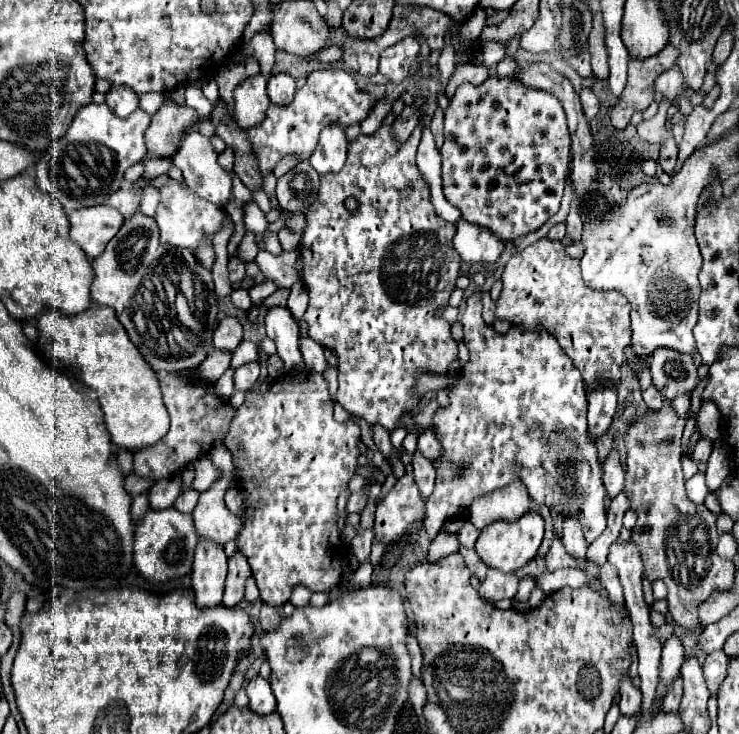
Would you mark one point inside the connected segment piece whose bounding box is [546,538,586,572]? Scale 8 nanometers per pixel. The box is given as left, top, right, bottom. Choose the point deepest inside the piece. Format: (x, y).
(557, 557)

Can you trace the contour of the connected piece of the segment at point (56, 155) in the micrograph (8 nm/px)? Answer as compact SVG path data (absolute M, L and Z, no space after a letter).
M106 104L84 106L74 116L66 136L40 154L36 162L38 186L62 204L66 212L104 204L122 186L126 168L144 160L144 132L148 126L150 116L140 108L128 118L118 118Z

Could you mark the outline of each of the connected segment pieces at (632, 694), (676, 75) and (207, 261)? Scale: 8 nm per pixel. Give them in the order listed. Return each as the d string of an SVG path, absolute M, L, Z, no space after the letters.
M624 676L622 684L620 684L620 704L618 704L620 714L622 716L634 716L634 714L638 714L640 704L642 704L640 690L632 686L632 680L628 676Z
M672 66L670 70L662 72L660 78L658 78L656 84L654 84L654 90L656 90L658 94L662 94L662 98L666 98L666 100L670 100L670 102L674 102L680 94L684 94L686 88L688 88L688 86L684 84L682 72L680 72L678 66Z
M204 240L198 248L194 248L192 250L194 252L194 256L198 258L198 262L204 266L204 268L212 268L214 266L214 250L212 250L212 244L210 244L210 240Z

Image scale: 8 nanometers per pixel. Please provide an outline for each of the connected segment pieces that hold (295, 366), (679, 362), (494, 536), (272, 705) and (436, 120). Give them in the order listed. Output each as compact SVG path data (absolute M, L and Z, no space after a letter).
M272 306L264 318L266 334L276 342L278 356L284 360L284 370L302 370L302 352L298 348L298 324L286 306Z
M660 348L650 356L650 370L652 382L662 392L664 398L676 398L680 394L692 394L698 386L696 366L690 354Z
M528 510L516 522L494 522L494 524L486 526L480 532L480 538L476 542L476 552L486 566L502 570L502 572L516 572L518 568L522 568L524 564L528 564L536 556L542 536L544 536L542 516L534 510Z
M256 676L246 686L246 692L250 698L250 710L254 710L258 716L268 716L276 710L276 700L274 700L274 694L272 694L268 680Z
M436 108L434 116L432 116L432 122L430 122L430 130L432 130L434 138L436 138L438 148L442 146L442 126L444 126L444 112L442 112L442 108Z

